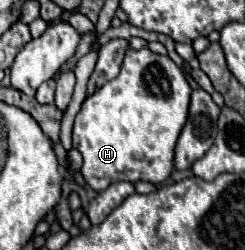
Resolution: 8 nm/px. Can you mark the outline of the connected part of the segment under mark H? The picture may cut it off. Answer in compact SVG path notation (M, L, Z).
M149 48L125 52L121 72L89 96L73 126L73 148L83 154L85 182L103 192L113 182L145 180L161 184L173 170L173 150L187 122L193 88L181 68Z

